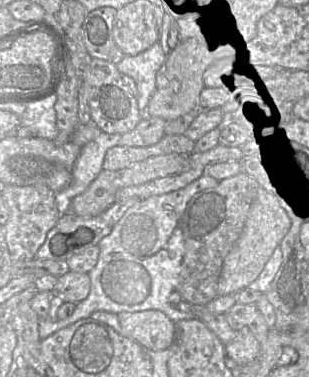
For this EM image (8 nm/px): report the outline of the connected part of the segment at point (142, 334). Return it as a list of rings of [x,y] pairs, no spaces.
[[[162,311],[121,312],[117,315],[124,336],[136,341],[146,350],[165,350],[175,340],[176,323]]]

